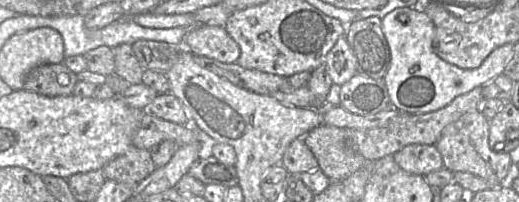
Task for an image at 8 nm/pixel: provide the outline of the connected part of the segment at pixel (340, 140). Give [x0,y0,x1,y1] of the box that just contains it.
[304,124,366,182]

